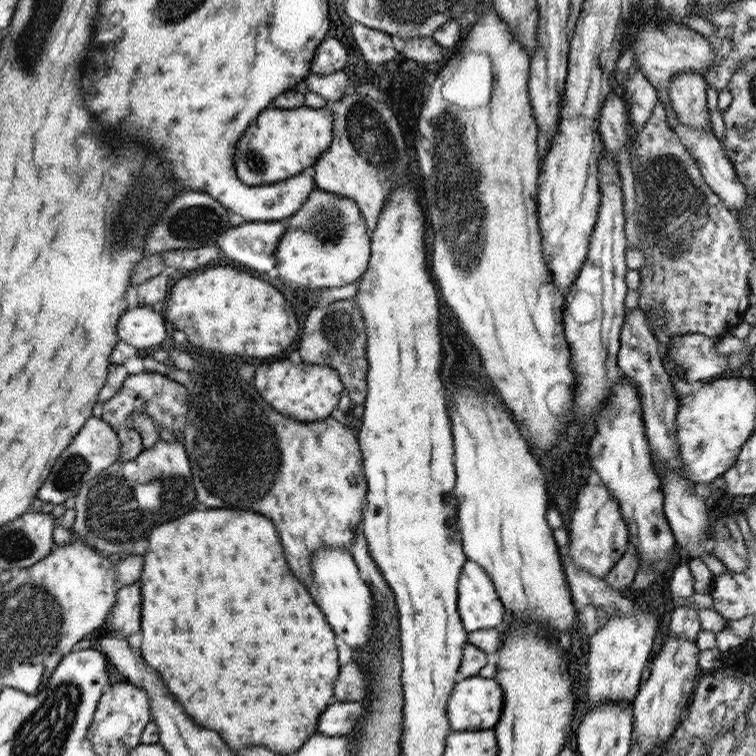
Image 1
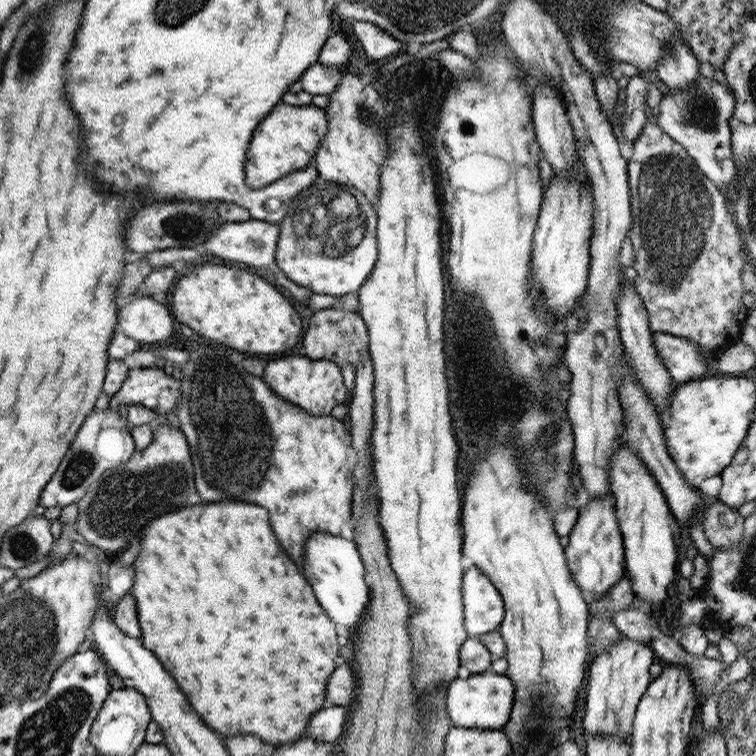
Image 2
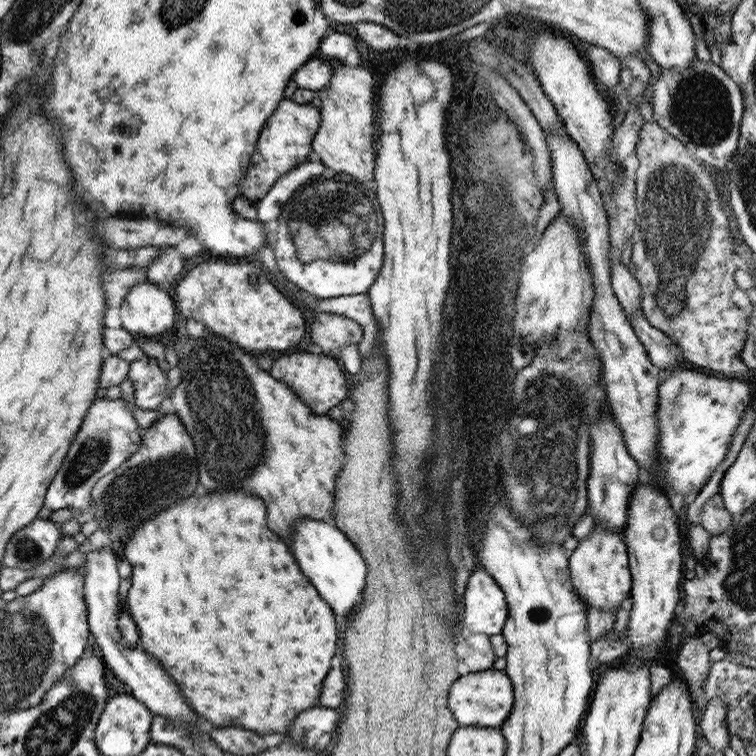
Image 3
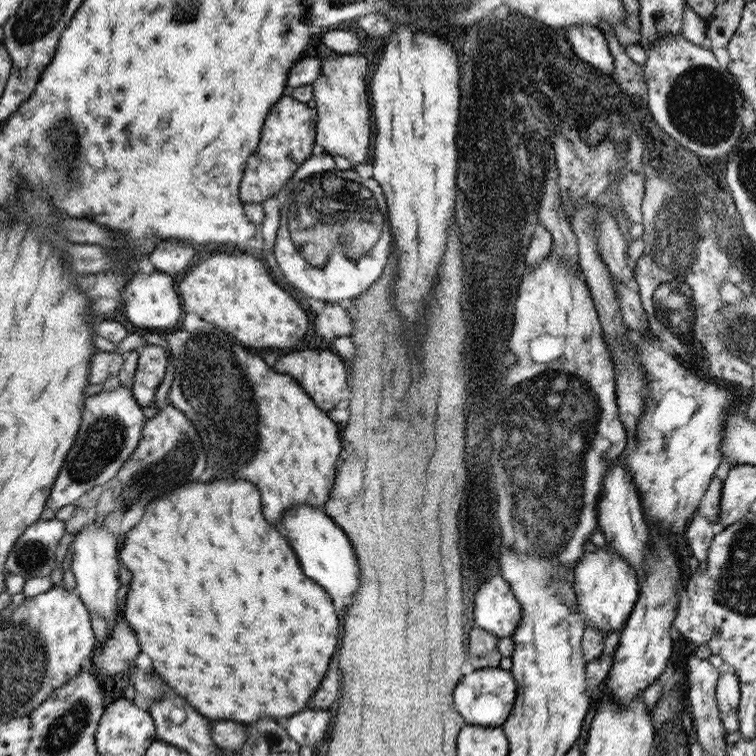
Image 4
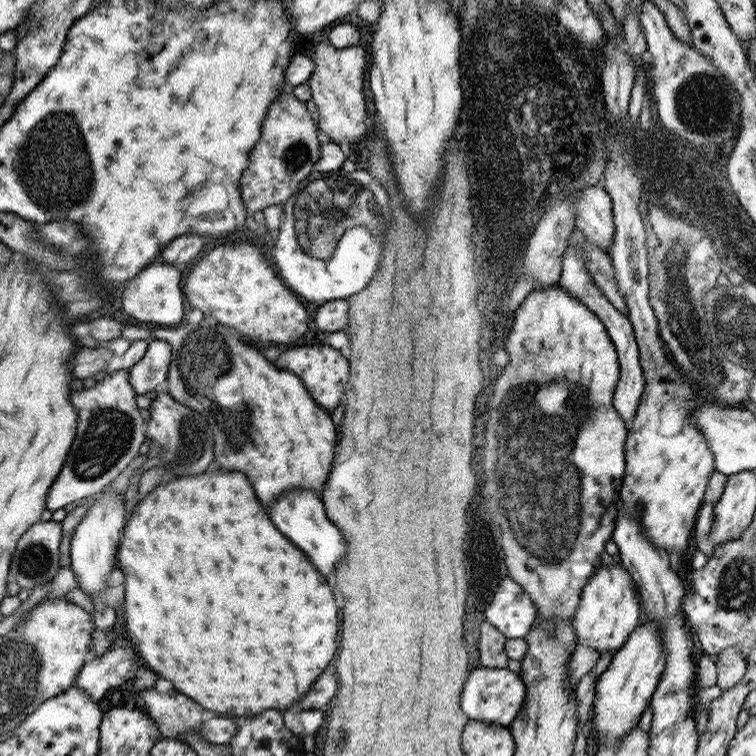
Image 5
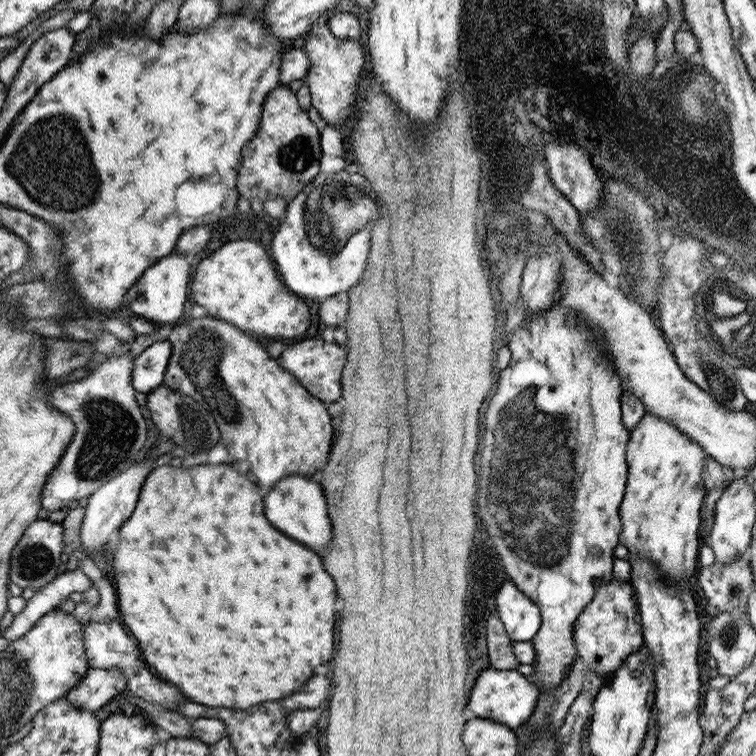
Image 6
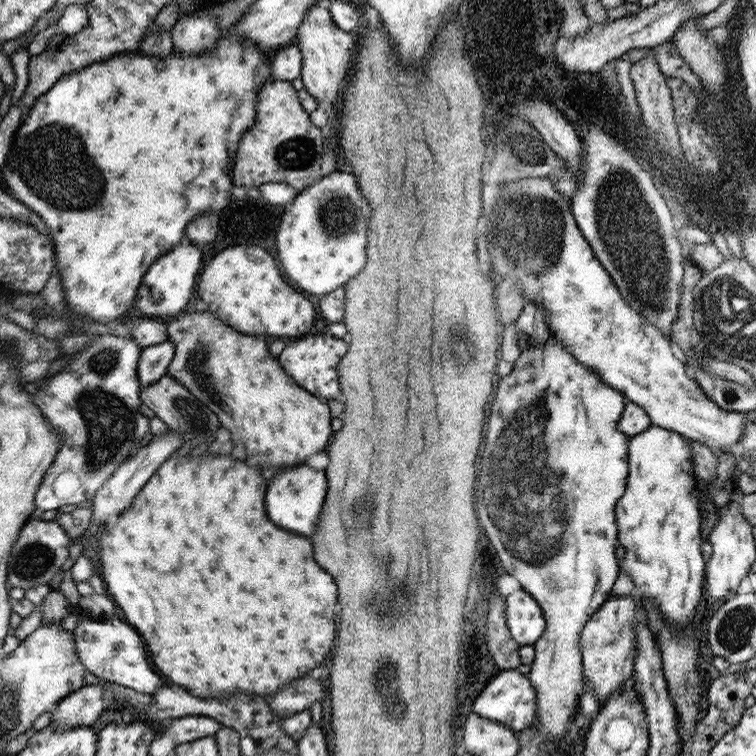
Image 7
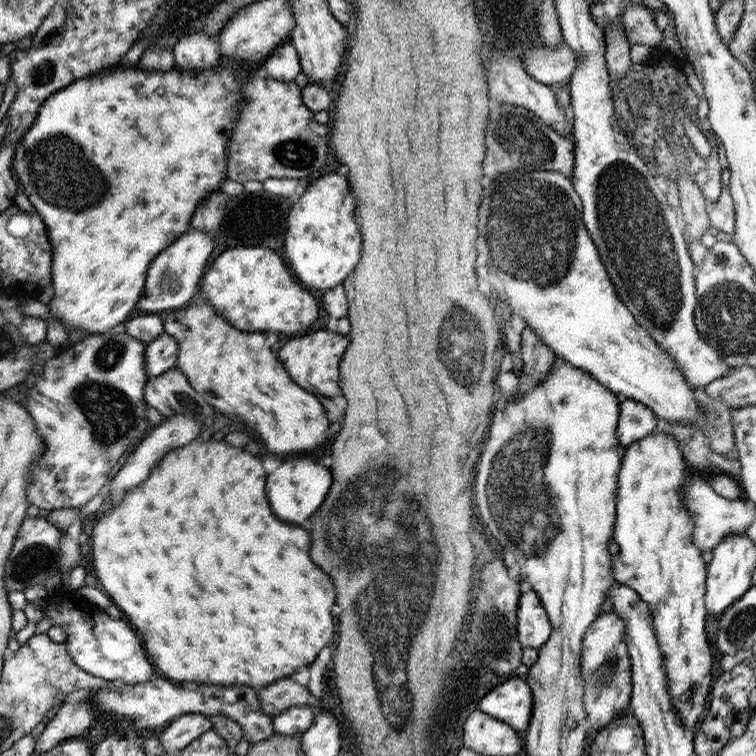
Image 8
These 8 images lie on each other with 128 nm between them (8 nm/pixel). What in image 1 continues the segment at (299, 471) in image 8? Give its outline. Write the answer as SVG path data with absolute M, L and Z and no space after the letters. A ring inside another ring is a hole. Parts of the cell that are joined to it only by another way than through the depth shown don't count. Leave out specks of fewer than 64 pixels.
M321 548L313 554L311 567L318 606L326 614L328 624L348 646L354 650L364 648L374 639L374 600L371 586L361 577L361 571L354 562L352 549Z

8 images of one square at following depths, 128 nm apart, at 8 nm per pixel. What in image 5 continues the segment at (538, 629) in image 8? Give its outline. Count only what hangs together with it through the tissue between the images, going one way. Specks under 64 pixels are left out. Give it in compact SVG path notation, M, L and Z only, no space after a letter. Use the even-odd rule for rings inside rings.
M505 577L484 610L485 622L504 634L507 639L524 639L532 630L538 612L522 587Z

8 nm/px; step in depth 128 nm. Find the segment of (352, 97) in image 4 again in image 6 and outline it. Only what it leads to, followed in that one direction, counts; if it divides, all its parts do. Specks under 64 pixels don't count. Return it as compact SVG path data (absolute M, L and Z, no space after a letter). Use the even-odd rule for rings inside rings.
M327 21L315 24L302 41L302 48L310 60L304 84L310 89L311 104L328 125L336 127L354 117L357 82L364 66L364 51L358 39L340 40L331 33Z

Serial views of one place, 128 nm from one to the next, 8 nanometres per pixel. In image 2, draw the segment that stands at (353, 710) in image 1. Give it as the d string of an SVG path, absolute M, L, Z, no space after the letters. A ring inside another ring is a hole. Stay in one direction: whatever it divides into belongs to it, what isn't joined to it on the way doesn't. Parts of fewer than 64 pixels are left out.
M336 706L336 708L324 708L324 710L318 710L308 728L306 728L306 734L303 738L314 738L323 743L338 743L344 733L347 722L350 718L350 712L347 709L348 706Z

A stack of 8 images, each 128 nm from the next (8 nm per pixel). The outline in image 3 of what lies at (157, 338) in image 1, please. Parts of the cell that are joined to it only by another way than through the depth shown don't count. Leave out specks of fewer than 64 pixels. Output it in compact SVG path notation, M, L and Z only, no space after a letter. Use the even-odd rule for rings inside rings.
M139 282L127 292L122 301L120 306L121 327L125 328L133 336L138 335L147 338L151 336L152 339L160 338L158 334L164 334L170 328L174 328L174 320L176 320L174 301L168 296L166 288L148 282Z

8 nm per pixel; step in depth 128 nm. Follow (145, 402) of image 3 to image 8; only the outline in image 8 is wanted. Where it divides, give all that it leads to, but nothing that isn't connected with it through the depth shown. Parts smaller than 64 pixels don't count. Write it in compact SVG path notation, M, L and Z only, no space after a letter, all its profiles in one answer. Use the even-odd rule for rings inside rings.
M164 332L145 348L146 370L151 378L160 376L177 364L177 340Z

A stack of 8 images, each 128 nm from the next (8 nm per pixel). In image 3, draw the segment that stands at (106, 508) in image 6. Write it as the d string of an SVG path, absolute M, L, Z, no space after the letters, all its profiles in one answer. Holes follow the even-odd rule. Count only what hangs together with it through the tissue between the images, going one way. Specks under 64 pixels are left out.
M104 547L90 551L86 554L86 563L80 568L80 571L85 574L85 602L89 612L88 622L90 624L90 631L94 634L94 638L102 651L102 656L106 660L106 665L110 666L111 671L113 671L119 680L130 686L132 696L145 703L155 715L157 714L158 716L167 718L167 720L169 720L172 725L176 725L177 728L194 724L194 722L196 722L196 714L192 712L192 708L188 706L188 702L184 700L184 696L180 694L178 684L176 684L176 692L174 692L174 680L172 680L172 676L170 676L162 666L158 668L158 660L156 660L154 656L146 654L144 650L138 650L137 647L129 647L123 641L120 625L118 624L118 610L120 610L118 586L121 586L120 576L118 576L119 562L116 560L114 554L108 554L108 552L104 552L104 549L110 549L110 552L112 552L112 547Z

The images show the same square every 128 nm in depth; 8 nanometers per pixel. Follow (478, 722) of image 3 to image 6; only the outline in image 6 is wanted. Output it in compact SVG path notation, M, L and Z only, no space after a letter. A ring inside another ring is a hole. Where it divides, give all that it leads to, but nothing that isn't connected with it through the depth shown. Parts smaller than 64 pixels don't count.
M484 670L469 688L467 712L469 716L485 718L517 731L526 725L532 716L541 692L528 676L517 670Z

